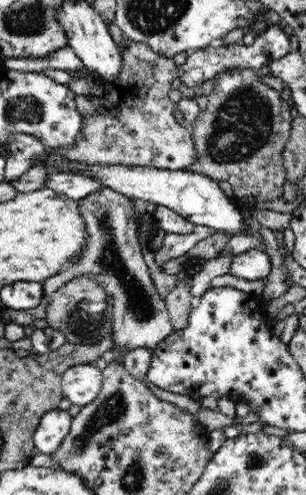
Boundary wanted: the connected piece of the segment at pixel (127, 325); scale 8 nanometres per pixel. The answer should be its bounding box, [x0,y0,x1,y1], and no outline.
[41,187,175,350]

